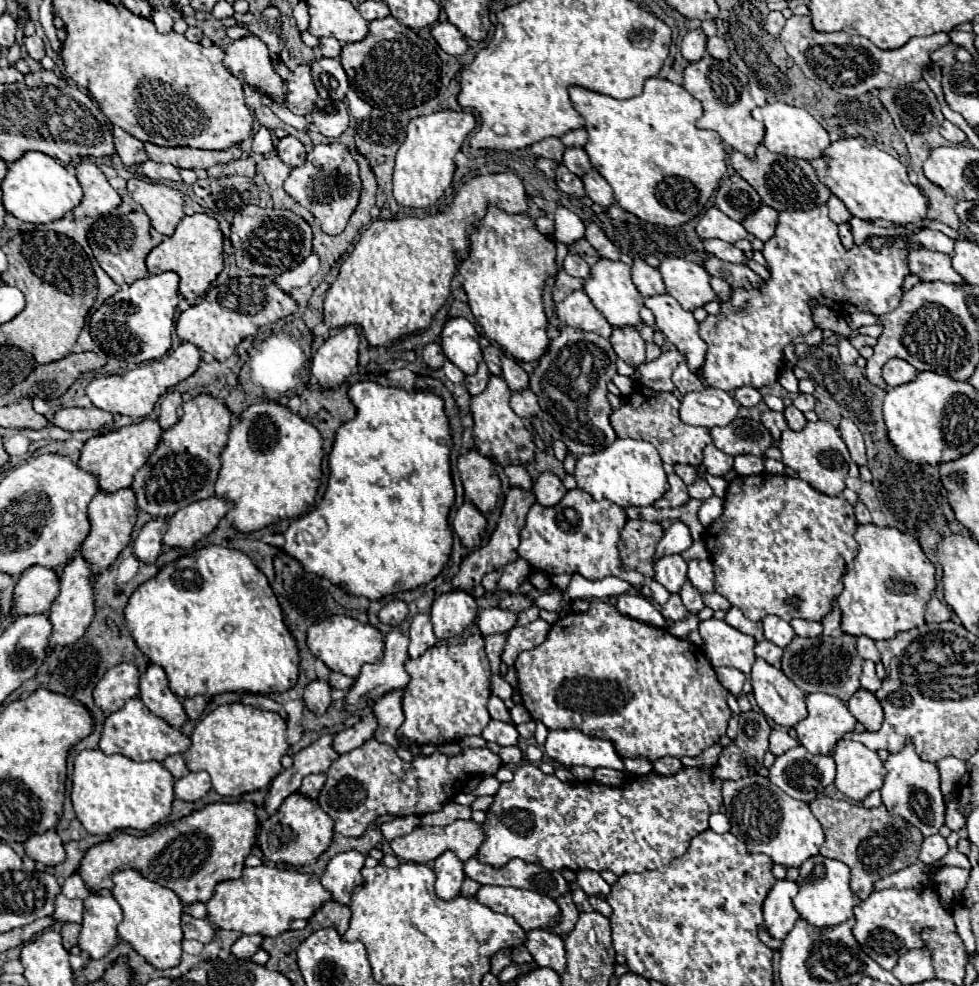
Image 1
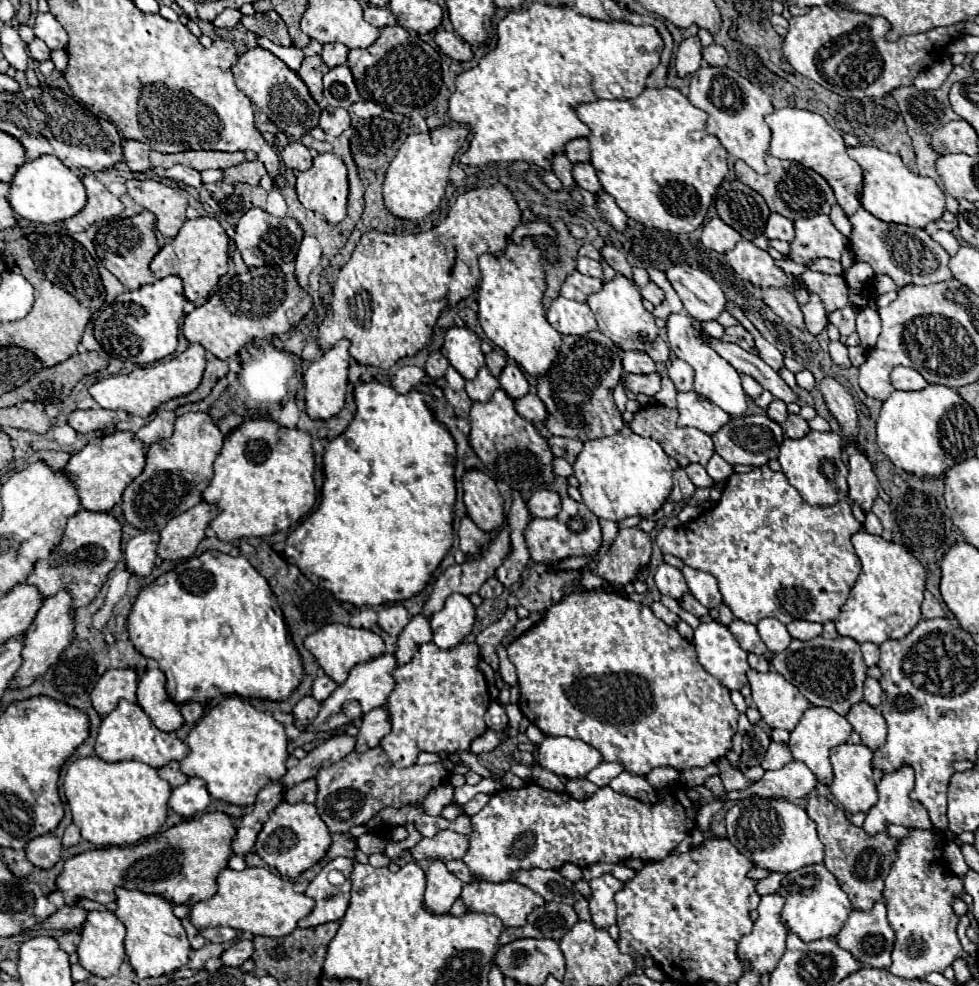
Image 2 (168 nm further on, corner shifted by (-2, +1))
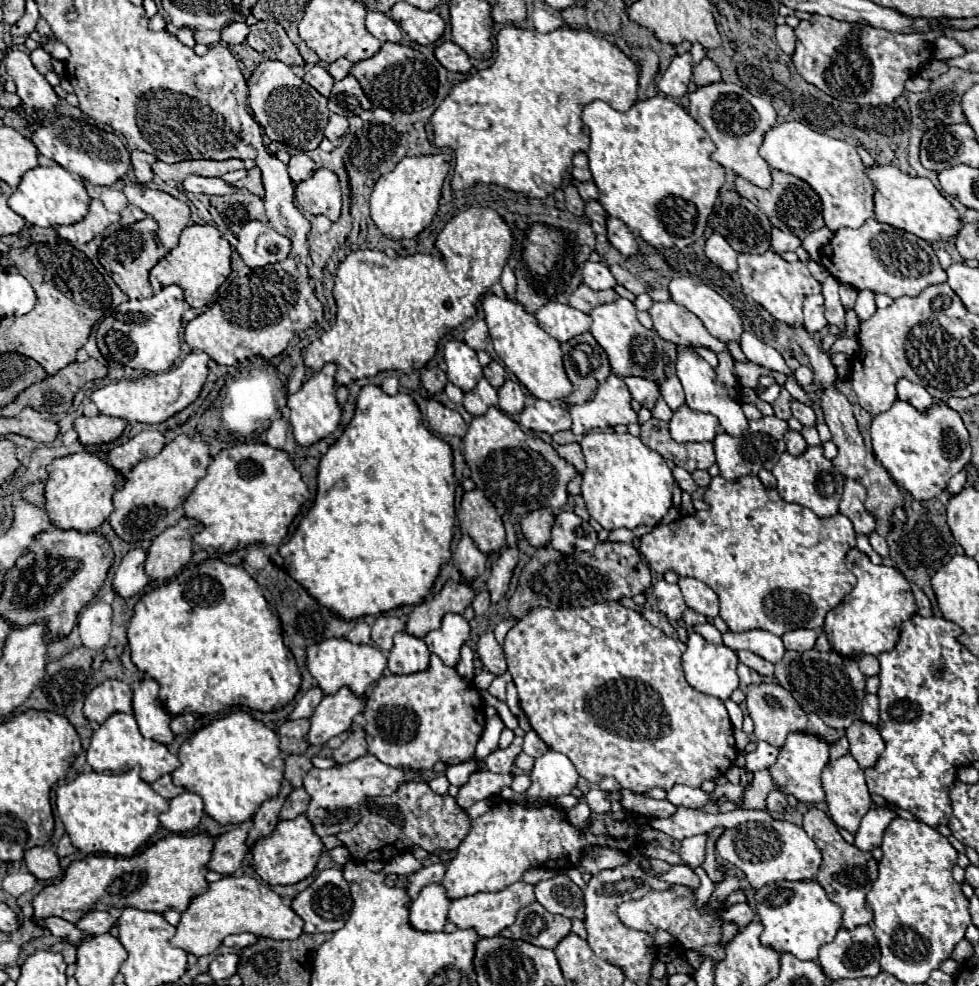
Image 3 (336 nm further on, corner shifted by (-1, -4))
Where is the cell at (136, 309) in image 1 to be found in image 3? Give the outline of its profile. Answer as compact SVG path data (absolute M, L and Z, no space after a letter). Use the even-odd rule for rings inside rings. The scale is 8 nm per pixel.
M167 286L151 298L121 304L117 314L101 320L97 328L97 346L101 354L111 362L147 372L165 372L181 354L181 316L189 308L179 286Z

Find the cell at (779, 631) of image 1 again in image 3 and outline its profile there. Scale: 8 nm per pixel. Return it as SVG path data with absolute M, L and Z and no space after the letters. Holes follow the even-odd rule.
M749 630L743 634L727 632L727 634L723 634L723 644L735 652L749 650L773 664L777 664L785 654L783 640L779 636L773 636L767 630Z

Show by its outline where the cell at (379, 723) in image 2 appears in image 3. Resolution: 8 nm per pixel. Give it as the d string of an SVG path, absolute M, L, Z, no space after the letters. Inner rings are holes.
M357 730L357 732L351 732L349 738L339 748L333 750L333 760L339 764L345 764L345 762L353 762L365 754L367 754L365 732Z

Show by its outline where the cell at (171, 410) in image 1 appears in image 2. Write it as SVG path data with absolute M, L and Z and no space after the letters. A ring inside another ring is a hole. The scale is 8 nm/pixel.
M160 409L160 411L154 415L154 419L136 433L136 439L140 439L140 441L146 443L146 445L152 445L152 443L158 441L158 439L166 439L166 437L170 437L172 431L174 431L174 421L176 421L176 413L174 413L174 411L164 411L164 409Z

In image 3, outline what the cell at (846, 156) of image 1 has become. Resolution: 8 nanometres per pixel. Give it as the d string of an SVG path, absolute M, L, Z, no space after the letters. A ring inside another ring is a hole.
M875 166L867 168L871 180L875 182L875 216L879 222L891 224L905 232L911 232L927 242L951 240L961 230L959 212L941 196L941 192L927 178L913 178L903 174L895 166Z

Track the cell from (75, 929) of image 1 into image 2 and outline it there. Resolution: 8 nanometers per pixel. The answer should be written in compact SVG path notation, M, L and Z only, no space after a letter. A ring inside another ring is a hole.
M66 931L64 935L58 937L58 943L66 953L74 953L78 943L80 943L80 933L78 931Z

